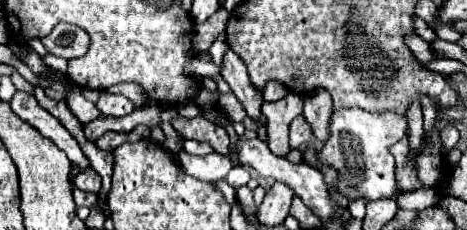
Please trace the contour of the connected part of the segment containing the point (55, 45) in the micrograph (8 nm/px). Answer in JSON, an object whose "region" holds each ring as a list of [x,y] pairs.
{"region":[[[60,22],[52,30],[52,34],[48,34],[48,38],[42,38],[42,44],[46,46],[48,52],[62,56],[66,60],[72,60],[72,58],[80,58],[86,54],[90,46],[90,36],[74,24]]]}

